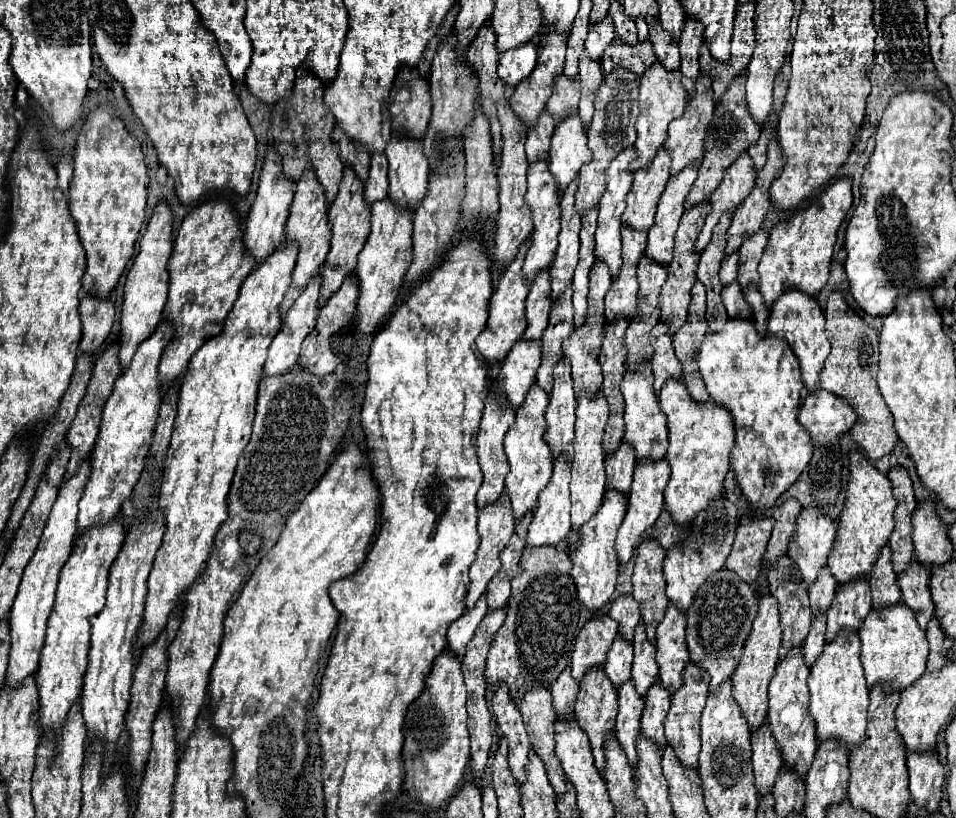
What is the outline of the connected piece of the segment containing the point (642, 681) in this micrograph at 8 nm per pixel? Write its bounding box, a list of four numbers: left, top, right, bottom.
[633,622,659,698]

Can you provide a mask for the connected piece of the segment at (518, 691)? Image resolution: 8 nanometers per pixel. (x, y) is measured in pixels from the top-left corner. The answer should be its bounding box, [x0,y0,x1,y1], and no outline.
[485,546,579,700]

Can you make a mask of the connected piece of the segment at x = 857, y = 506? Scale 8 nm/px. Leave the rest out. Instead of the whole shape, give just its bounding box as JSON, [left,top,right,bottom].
[827,452,895,584]

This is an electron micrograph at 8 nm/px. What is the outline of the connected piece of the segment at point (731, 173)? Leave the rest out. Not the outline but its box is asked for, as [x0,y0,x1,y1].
[695,154,755,252]

